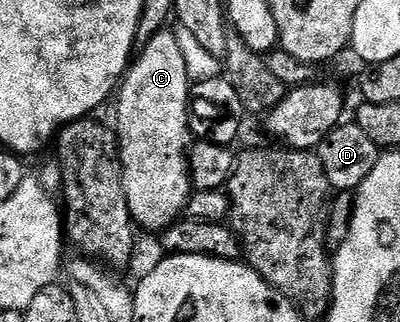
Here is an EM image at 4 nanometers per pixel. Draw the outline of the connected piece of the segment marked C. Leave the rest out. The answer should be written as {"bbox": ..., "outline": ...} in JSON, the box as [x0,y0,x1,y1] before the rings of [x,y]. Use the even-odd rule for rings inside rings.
{"bbox":[117,30,193,234],"outline":[[[164,30],[157,33],[157,35],[155,35],[155,37],[151,39],[151,41],[149,41],[148,44],[142,45],[140,52],[143,52],[143,53],[141,53],[140,56],[138,53],[138,55],[134,57],[133,63],[130,65],[129,71],[126,73],[126,75],[122,77],[121,87],[118,89],[118,92],[117,92],[117,100],[119,96],[119,124],[117,123],[117,135],[119,137],[119,157],[121,158],[121,170],[123,171],[123,185],[125,186],[125,198],[129,202],[129,210],[131,211],[132,221],[134,221],[134,223],[138,225],[140,229],[142,229],[141,227],[143,227],[144,230],[147,232],[155,232],[155,234],[159,234],[159,233],[162,233],[163,229],[170,228],[171,225],[174,224],[176,220],[180,219],[180,217],[182,217],[184,213],[186,213],[187,203],[191,201],[191,198],[193,195],[193,183],[191,180],[191,161],[189,159],[189,149],[193,143],[193,133],[191,130],[191,110],[189,107],[191,103],[191,85],[193,81],[189,78],[189,74],[185,70],[185,54],[181,54],[181,46],[177,42],[177,38],[175,37],[174,31]]]}

